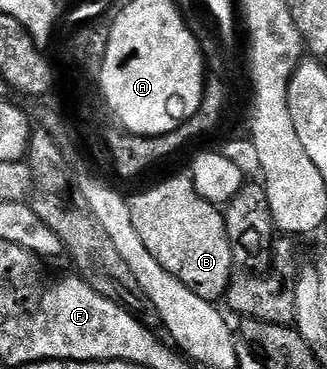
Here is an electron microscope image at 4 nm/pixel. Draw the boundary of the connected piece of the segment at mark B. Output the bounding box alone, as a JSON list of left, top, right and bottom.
[130,178,236,301]

